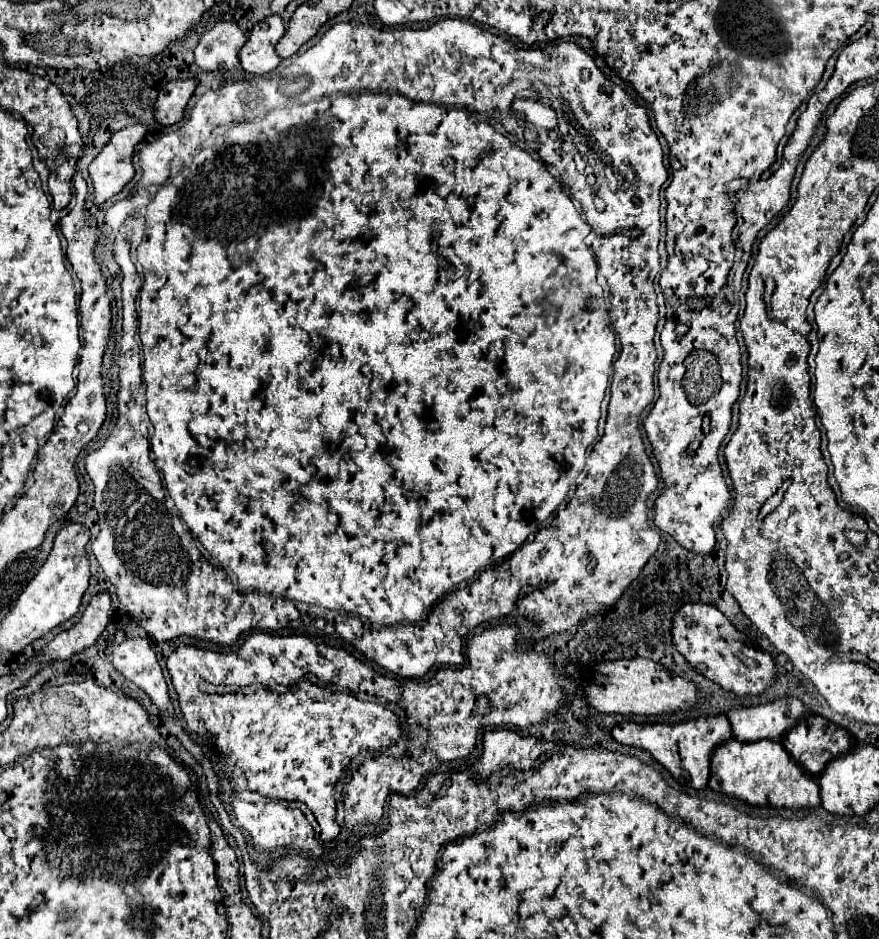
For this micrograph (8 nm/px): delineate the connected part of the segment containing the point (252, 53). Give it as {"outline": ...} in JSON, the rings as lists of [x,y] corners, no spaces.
{"outline":[[[273,14],[265,18],[263,22],[257,22],[241,48],[239,64],[247,74],[267,74],[275,70],[281,62],[281,58],[275,52],[277,42],[285,34],[285,24],[281,16]]]}

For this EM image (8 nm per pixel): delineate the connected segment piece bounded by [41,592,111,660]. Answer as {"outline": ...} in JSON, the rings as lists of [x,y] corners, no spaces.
{"outline":[[[101,592],[91,598],[81,620],[69,630],[57,634],[43,650],[45,660],[67,660],[73,654],[93,646],[103,634],[111,616],[111,598],[107,592]]]}

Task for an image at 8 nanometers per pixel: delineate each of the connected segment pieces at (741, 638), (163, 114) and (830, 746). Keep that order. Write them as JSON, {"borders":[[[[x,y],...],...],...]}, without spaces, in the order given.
{"borders":[[[[695,602],[683,604],[671,618],[671,636],[677,652],[683,654],[699,674],[717,682],[729,692],[739,696],[761,694],[775,680],[775,662],[771,654],[763,652],[749,640],[749,636],[741,634],[715,606]]],[[[173,80],[173,82],[169,82],[161,90],[161,94],[155,102],[155,120],[159,124],[165,124],[165,126],[177,124],[183,118],[183,110],[195,92],[195,86],[197,86],[195,80]]],[[[809,712],[809,718],[805,718],[805,722],[797,722],[797,726],[793,726],[793,730],[789,730],[789,734],[785,734],[781,744],[787,748],[787,752],[793,756],[793,760],[807,774],[811,774],[815,778],[825,770],[827,762],[849,752],[855,746],[853,736],[845,728],[841,728],[841,726],[837,726],[837,724],[833,724],[833,722],[829,722],[823,716],[813,714],[813,712]]]]}

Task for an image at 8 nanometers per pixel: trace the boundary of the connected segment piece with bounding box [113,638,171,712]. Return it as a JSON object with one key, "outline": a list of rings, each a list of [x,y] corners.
{"outline":[[[127,638],[113,650],[113,666],[135,686],[139,686],[153,704],[167,712],[171,710],[167,684],[151,642],[145,638]]]}

